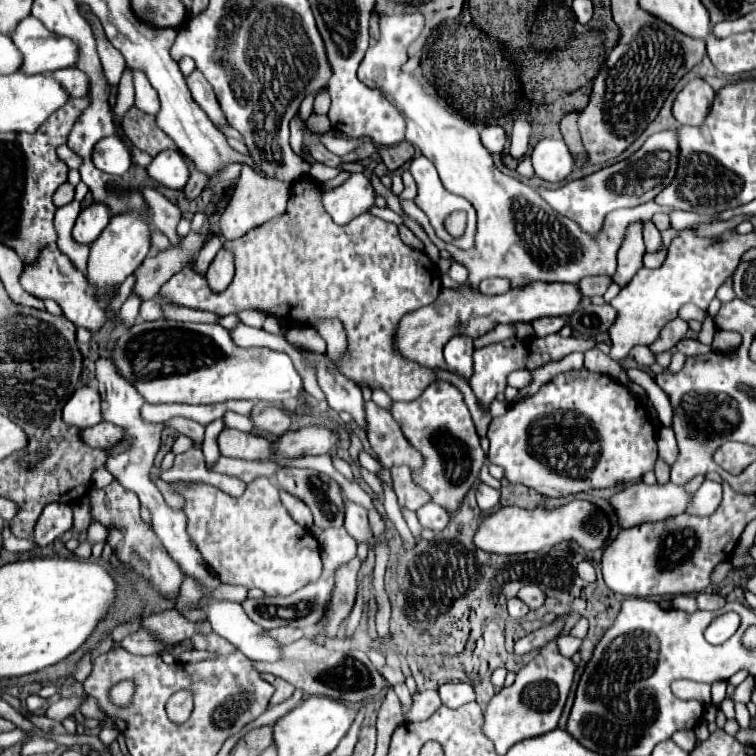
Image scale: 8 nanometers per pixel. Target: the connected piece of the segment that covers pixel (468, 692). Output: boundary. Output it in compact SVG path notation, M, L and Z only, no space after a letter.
M446 683L438 689L438 693L440 693L442 703L446 707L452 707L452 709L476 699L476 693L474 693L470 683Z

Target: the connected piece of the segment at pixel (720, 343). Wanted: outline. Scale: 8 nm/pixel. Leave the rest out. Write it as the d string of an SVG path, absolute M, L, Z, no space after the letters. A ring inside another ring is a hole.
M718 331L718 333L714 335L712 349L718 351L718 353L728 353L728 351L738 349L740 343L742 343L740 333L736 333L736 331Z

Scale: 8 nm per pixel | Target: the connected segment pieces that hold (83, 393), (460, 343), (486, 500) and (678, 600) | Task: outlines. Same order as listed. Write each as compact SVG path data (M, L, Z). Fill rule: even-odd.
M80 387L66 403L62 417L80 429L92 427L102 421L102 399L96 387Z
M456 335L456 339L450 339L444 347L444 359L448 367L466 379L472 375L472 353L474 353L472 339L462 335Z
M478 483L478 491L476 491L476 501L478 501L478 507L482 513L488 513L492 511L498 501L500 501L500 491L484 485L484 483Z
M676 595L672 599L672 605L680 611L688 611L688 613L694 613L698 607L696 607L696 601L694 601L694 595Z

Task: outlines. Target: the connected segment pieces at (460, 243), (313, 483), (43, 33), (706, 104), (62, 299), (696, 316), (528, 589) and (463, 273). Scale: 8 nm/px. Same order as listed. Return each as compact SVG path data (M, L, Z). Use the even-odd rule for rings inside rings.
M418 155L418 157L412 159L412 163L410 163L410 173L414 175L416 185L418 185L418 195L416 195L414 203L426 213L426 217L430 219L430 225L434 227L436 235L438 235L442 241L456 245L458 249L472 249L474 243L476 243L476 211L474 211L474 207L472 207L466 199L462 199L462 197L458 197L458 195L452 195L452 193L448 193L448 191L444 189L444 185L440 183L440 177L438 177L438 173L436 173L436 167L434 167L432 161L426 159L424 155ZM458 209L460 209L460 211L466 211L466 215L468 215L468 225L466 225L466 231L464 231L464 235L462 235L460 239L452 239L452 237L446 233L442 221L446 219L446 215L450 215L452 211L458 211Z
M282 469L276 475L276 483L282 491L288 491L310 507L314 525L328 529L344 523L340 487L328 475L314 469Z
M32 15L18 23L12 39L24 55L22 71L28 75L52 73L72 67L78 61L78 43L70 37L46 31L46 25Z
M704 79L690 81L676 97L672 113L682 125L702 125L706 115L710 113L714 91Z
M54 243L54 247L46 247L42 251L42 259L34 263L34 267L26 267L22 273L22 287L38 297L38 299L52 299L62 307L62 315L72 321L76 327L84 327L88 331L100 331L106 325L106 313L104 307L96 301L96 297L90 293L90 283L84 273L74 269L70 259L62 255Z
M684 305L680 311L679 311L679 317L682 318L685 321L689 320L698 320L700 322L703 322L705 319L705 311L703 310L698 310L698 308L695 308L693 305Z
M526 585L518 591L518 599L522 599L530 609L538 609L544 603L544 593L536 585Z
M456 261L450 263L450 269L446 271L446 275L448 275L452 281L460 283L460 285L466 283L466 279L468 279L468 271L466 271L466 267L460 265L460 263L456 263Z

